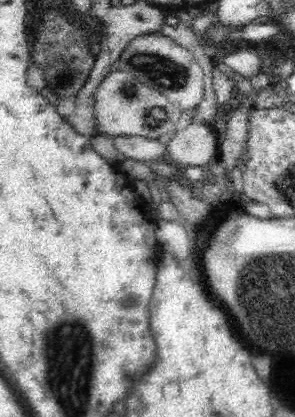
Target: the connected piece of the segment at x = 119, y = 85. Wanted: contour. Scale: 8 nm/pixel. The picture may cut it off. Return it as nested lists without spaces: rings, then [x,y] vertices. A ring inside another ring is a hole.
[[[115,70],[108,74],[108,77],[101,81],[96,89],[94,113],[97,130],[101,134],[112,138],[142,136],[158,139],[173,129],[180,117],[180,108],[172,105],[156,89],[136,82],[132,74]],[[167,107],[170,108],[170,117],[165,110]]]

